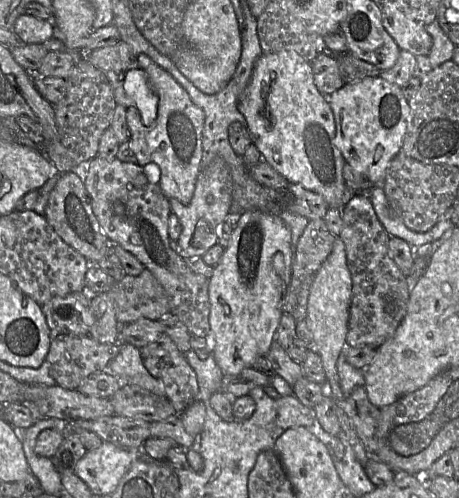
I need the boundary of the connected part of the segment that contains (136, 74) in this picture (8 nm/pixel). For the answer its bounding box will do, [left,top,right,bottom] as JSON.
[124,68,158,126]

